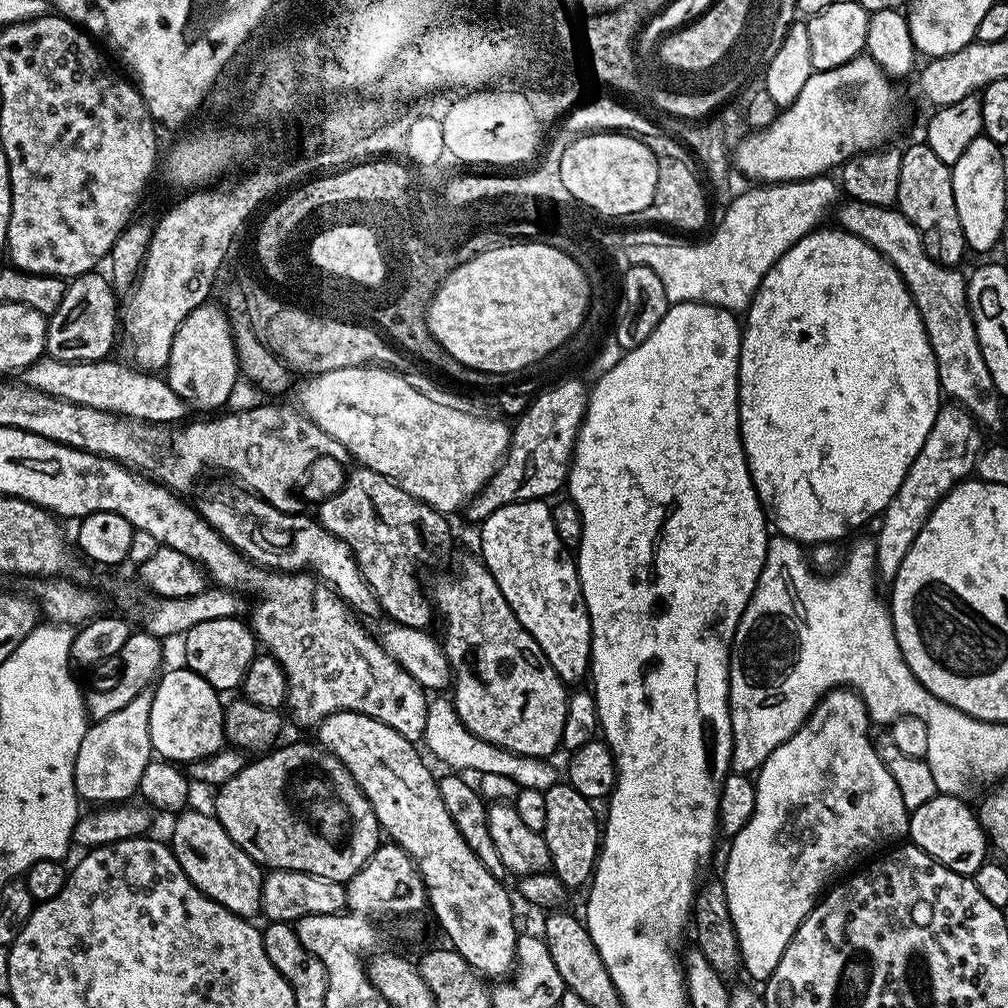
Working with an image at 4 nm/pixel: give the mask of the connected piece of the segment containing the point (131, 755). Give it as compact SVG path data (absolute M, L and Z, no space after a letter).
M146 691L138 694L138 698L133 698L127 706L122 706L122 710L110 714L110 718L89 723L82 738L82 746L78 746L78 758L74 762L74 786L81 801L97 800L97 805L104 806L109 802L128 802L133 799L134 793L140 787L142 770L146 770L146 766L154 758L150 742L151 705L152 692Z

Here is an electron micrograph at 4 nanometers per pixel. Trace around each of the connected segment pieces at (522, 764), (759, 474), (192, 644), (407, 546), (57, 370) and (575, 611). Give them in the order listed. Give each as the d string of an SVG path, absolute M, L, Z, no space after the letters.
M434 696L429 699L426 718L426 730L424 731L423 745L442 762L452 767L456 772L472 770L482 774L500 776L512 780L515 787L534 789L544 792L550 786L559 783L560 776L557 770L545 759L533 756L519 756L508 752L495 744L485 742L472 732L466 730L465 724L456 712L456 707L451 699L444 696Z
M839 226L824 227L817 227L803 236L782 254L782 258L778 258L778 262L774 262L774 266L762 278L760 289L748 307L748 321L743 321L740 338L740 437L744 443L752 484L775 531L804 546L839 542L863 520L871 516L879 517L883 513L887 504L896 497L898 486L902 486L902 478L906 478L918 450L922 450L922 442L926 442L926 434L930 434L930 426L934 426L936 411L942 407L936 359L922 318L914 306L906 282L902 282L900 272L862 238Z
M218 618L214 622L198 622L198 626L184 633L182 643L183 663L186 667L206 678L206 682L210 682L210 686L214 686L221 694L227 694L231 688L239 689L243 685L246 670L258 654L258 641L252 635L251 627L245 621L243 624L240 618Z
M363 466L355 469L348 476L348 481L340 489L319 501L318 521L321 527L346 542L353 551L353 556L361 568L362 578L380 603L380 610L393 624L427 629L434 620L434 605L426 588L420 585L419 564L428 564L431 560L444 560L452 552L452 528L448 525L449 517L437 508L431 508L426 502L415 500L406 490L386 479L382 474L371 472Z
M44 356L25 368L20 374L20 380L32 389L42 390L52 397L113 412L116 416L128 416L131 420L142 420L145 424L176 426L185 419L183 416L190 412L190 405L178 394L174 394L163 375L141 372L127 363L119 364L112 359L105 358L92 363L66 363Z
M543 499L507 504L494 510L479 528L479 555L498 582L502 598L510 602L518 622L542 646L542 654L565 685L579 685L576 683L590 672L592 627L577 561L554 530L551 507Z

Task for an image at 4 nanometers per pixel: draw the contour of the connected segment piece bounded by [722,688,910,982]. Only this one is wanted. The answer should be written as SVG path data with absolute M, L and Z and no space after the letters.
M834 688L818 702L818 706L809 714L804 725L786 743L775 748L766 758L766 762L755 773L756 805L754 806L754 814L750 814L750 822L746 822L746 826L742 826L739 834L731 837L732 849L728 852L728 865L724 868L722 879L726 890L726 902L730 906L730 918L734 918L734 930L738 934L743 971L745 973L748 971L754 979L760 980L759 982L767 981L768 976L774 974L774 966L778 966L778 962L782 958L786 946L794 938L798 926L807 918L810 910L816 907L833 881L843 877L849 870L855 869L861 863L861 861L859 862L860 856L874 851L875 848L882 847L883 844L895 845L907 837L910 811L903 804L899 786L891 776L890 770L880 760L873 737L871 735L868 737L868 728L870 729L870 721L864 699L850 688Z

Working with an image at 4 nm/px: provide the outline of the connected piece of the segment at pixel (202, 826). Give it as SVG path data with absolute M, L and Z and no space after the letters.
M181 811L175 817L175 820L177 819L176 825L172 828L172 840L170 839L171 850L178 858L186 878L190 878L190 882L194 882L194 886L198 886L198 890L202 890L202 894L206 894L214 902L226 906L226 910L230 910L239 916L255 917L255 912L261 911L261 888L264 885L261 865L250 859L232 841L230 834L226 834L226 830L220 825L220 821L216 819L215 815L208 813L207 816L204 812L188 811Z

